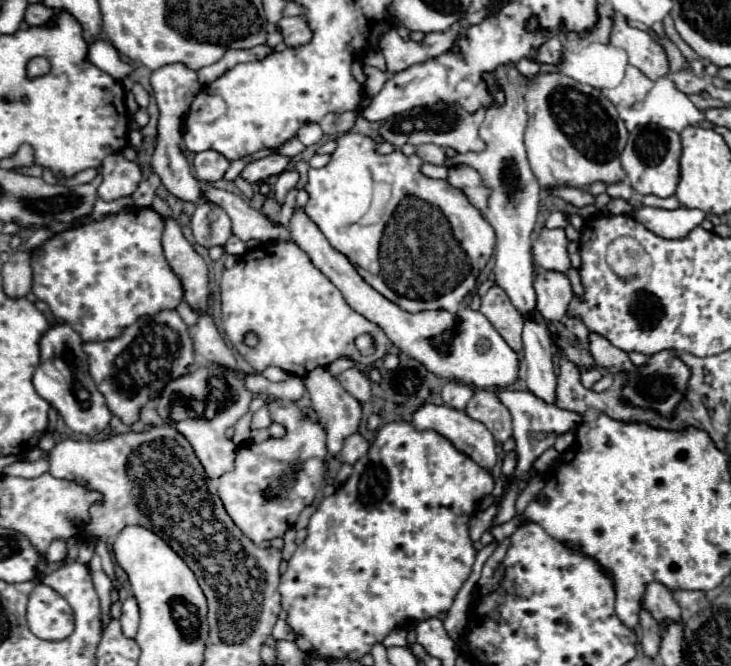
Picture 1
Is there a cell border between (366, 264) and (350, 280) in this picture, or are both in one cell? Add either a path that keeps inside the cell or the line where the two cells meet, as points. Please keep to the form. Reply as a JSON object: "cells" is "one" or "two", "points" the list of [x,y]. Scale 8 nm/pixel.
{"cells":"two","points":[[330,245],[338,250],[338,252],[342,252],[350,260],[356,272],[368,284],[371,284],[374,290],[377,290],[388,299]]}

